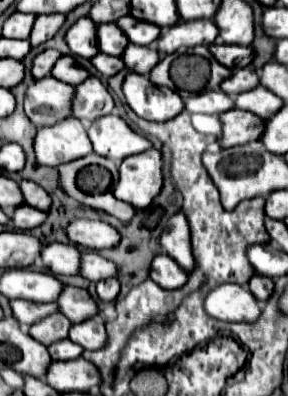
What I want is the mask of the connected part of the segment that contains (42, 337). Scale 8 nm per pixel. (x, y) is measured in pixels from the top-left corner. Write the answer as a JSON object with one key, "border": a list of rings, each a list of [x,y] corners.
{"border":[[[61,312],[57,314],[51,314],[39,322],[35,322],[31,328],[29,328],[29,334],[39,340],[41,344],[45,346],[51,346],[59,340],[65,340],[69,338],[69,328],[71,328],[71,320],[65,318]]]}

